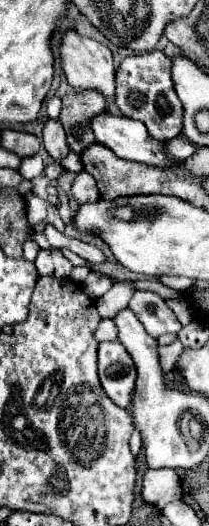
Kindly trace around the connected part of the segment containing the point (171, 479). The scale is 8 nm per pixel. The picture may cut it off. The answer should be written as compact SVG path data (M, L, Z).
M149 469L143 477L143 499L163 509L167 503L181 499L181 481L173 469Z

